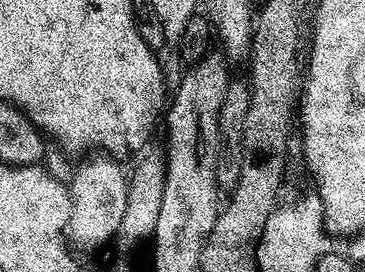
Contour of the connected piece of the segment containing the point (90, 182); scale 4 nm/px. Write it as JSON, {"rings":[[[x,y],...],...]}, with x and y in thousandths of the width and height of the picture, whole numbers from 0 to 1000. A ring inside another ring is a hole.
{"rings":[[[260,566],[252,588],[238,588],[205,632],[205,651],[189,662],[195,713],[195,783],[184,820],[181,864],[208,915],[249,912],[258,897],[282,897],[293,879],[312,871],[326,849],[332,801],[342,801],[342,743],[348,739],[348,680],[353,632],[334,618],[329,592],[301,566]]]}

